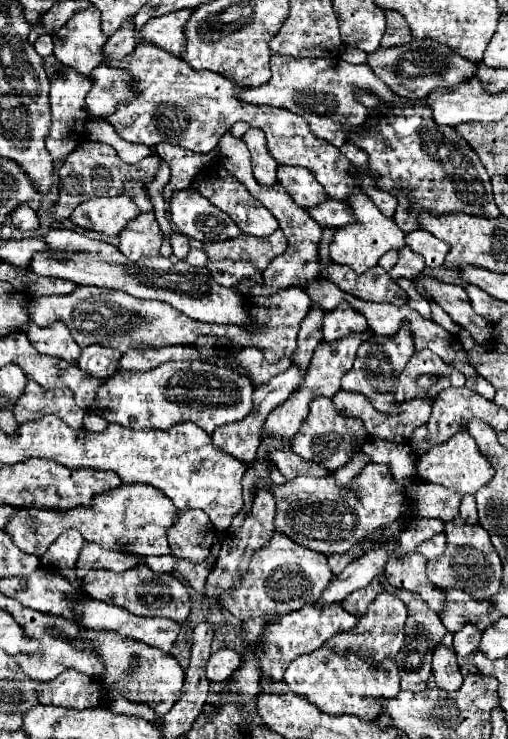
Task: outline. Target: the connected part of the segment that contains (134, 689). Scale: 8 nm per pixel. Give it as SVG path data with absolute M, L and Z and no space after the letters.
M83 628L81 634L73 638L73 642L73 646L77 646L79 650L87 650L87 646L93 646L93 652L105 662L105 674L99 678L99 682L107 686L117 686L117 690L121 688L121 696L129 702L147 704L159 716L163 716L173 708L173 704L181 696L185 674L173 656L135 642L131 638L123 638L121 634L97 632L89 628Z

